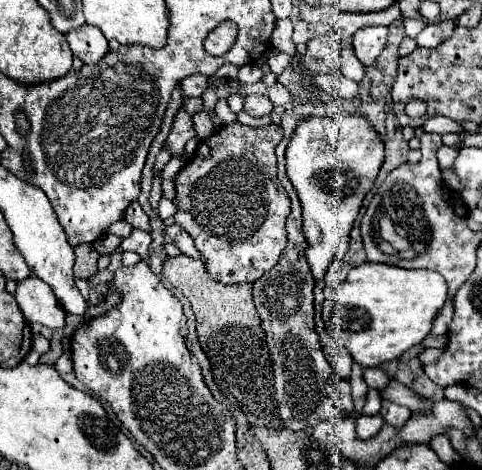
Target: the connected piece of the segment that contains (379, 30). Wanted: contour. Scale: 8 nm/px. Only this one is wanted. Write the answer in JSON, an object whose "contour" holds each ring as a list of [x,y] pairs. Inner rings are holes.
{"contour":[[[363,27],[353,35],[353,49],[357,59],[369,67],[387,43],[387,27]]]}

